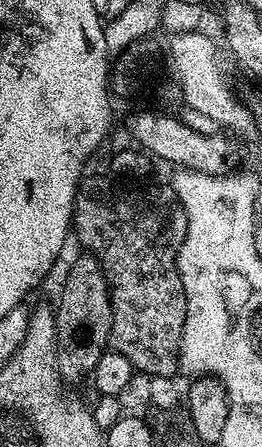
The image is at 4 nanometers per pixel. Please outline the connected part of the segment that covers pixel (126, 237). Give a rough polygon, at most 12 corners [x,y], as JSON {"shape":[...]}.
{"shape":[[82,184],[72,228],[109,284],[112,352],[173,377],[187,299],[172,187]]}

